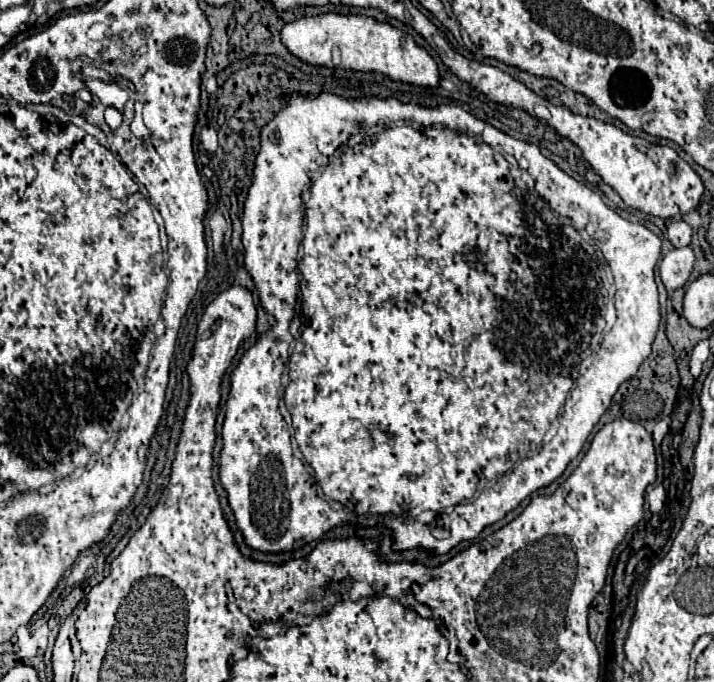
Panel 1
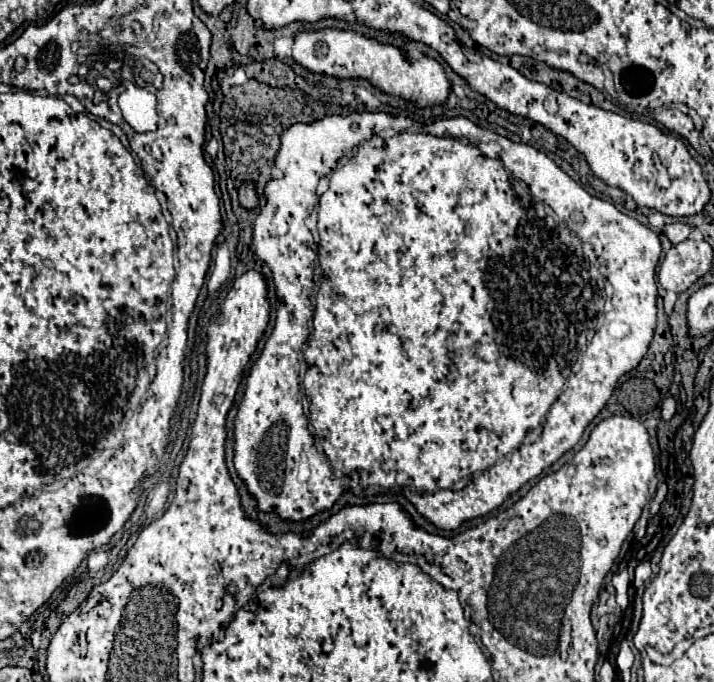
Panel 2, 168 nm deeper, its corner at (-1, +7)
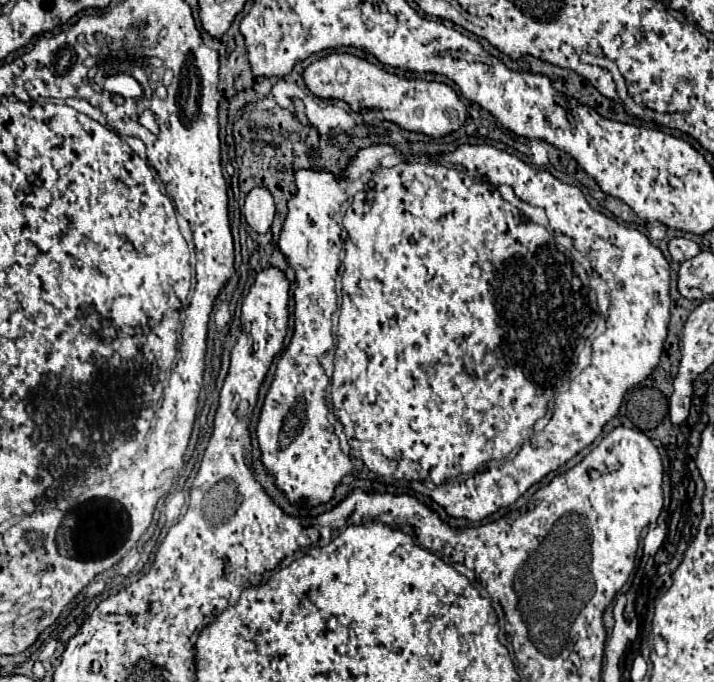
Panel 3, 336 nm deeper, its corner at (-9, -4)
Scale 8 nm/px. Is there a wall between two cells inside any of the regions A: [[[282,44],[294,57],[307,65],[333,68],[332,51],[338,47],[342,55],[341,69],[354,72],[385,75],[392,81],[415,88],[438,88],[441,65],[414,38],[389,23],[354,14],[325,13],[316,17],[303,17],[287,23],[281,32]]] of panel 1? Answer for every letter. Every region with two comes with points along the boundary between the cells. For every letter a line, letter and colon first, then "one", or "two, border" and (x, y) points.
A: one

